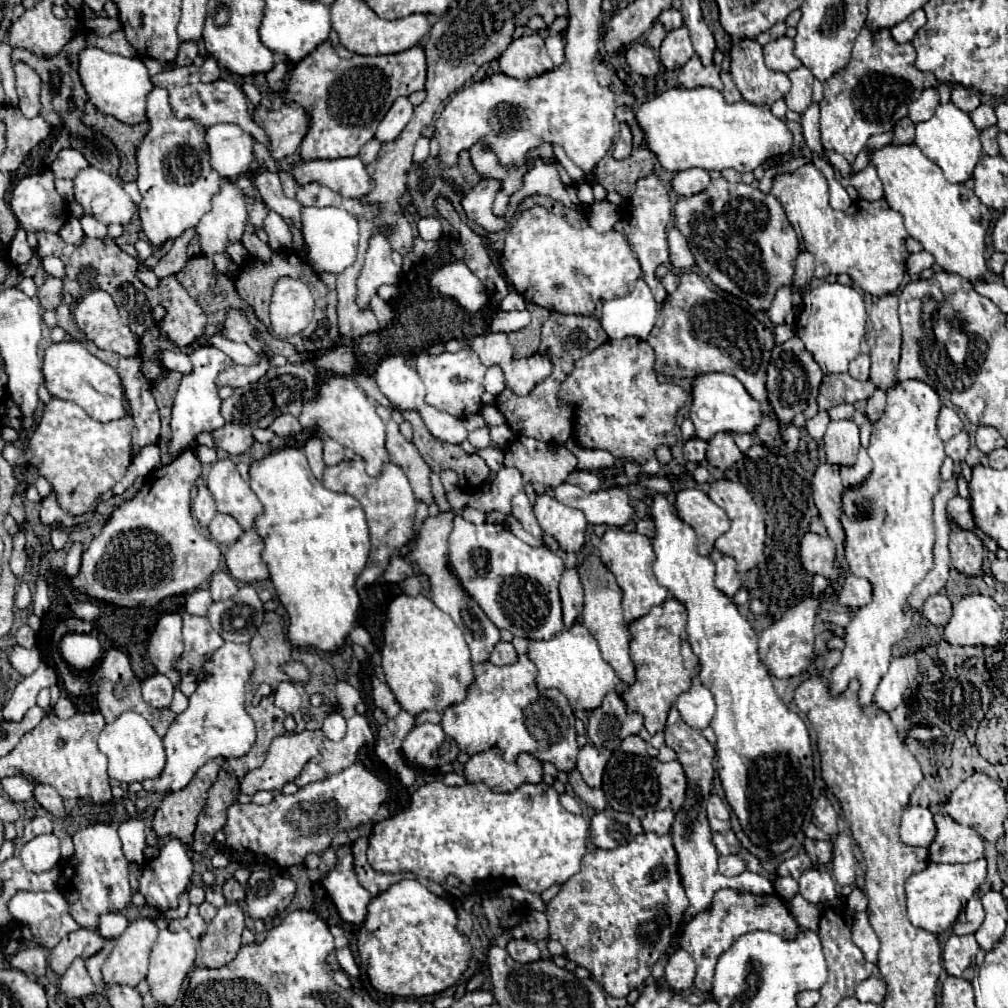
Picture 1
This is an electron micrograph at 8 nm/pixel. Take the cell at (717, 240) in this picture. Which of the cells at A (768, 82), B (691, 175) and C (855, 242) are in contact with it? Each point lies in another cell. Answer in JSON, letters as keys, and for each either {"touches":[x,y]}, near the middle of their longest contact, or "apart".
{"A":"apart","B":{"touches":[697,193]},"C":{"touches":[788,219]}}

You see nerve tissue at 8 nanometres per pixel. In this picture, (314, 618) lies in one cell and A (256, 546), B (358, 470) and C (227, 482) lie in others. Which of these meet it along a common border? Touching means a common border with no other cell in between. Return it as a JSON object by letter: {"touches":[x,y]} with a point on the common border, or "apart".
{"A":{"touches":[261,553]},"B":{"touches":[365,520]},"C":{"touches":[258,499]}}

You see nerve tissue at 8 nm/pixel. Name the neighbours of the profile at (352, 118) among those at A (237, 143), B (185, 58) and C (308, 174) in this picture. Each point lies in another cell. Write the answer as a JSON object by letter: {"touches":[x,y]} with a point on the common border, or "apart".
{"A":"apart","B":"apart","C":{"touches":[329,159]}}

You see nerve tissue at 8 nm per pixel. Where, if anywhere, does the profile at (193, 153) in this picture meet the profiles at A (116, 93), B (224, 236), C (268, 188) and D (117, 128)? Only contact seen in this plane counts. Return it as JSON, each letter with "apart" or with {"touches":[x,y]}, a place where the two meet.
{"A":{"touches":[145,103]},"B":{"touches":[210,203]},"C":"apart","D":{"touches":[137,147]}}

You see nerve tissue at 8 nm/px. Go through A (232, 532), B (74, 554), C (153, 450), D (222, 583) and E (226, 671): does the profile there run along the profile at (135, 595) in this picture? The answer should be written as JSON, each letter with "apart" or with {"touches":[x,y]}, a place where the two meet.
{"A":{"touches":[213,539]},"B":{"touches":[80,565]},"C":{"touches":[154,469]},"D":{"touches":[212,574]},"E":"apart"}

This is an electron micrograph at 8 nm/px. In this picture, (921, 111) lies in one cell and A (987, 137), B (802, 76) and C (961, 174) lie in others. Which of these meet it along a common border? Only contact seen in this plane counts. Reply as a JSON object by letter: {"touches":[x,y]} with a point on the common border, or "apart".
{"A":"apart","B":"apart","C":{"touches":[931,117]}}

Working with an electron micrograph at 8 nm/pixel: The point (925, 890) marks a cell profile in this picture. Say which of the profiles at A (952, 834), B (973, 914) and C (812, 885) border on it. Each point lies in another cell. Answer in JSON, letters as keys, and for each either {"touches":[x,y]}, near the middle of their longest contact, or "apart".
{"A":{"touches":[955,863]},"B":{"touches":[962,910]},"C":"apart"}

